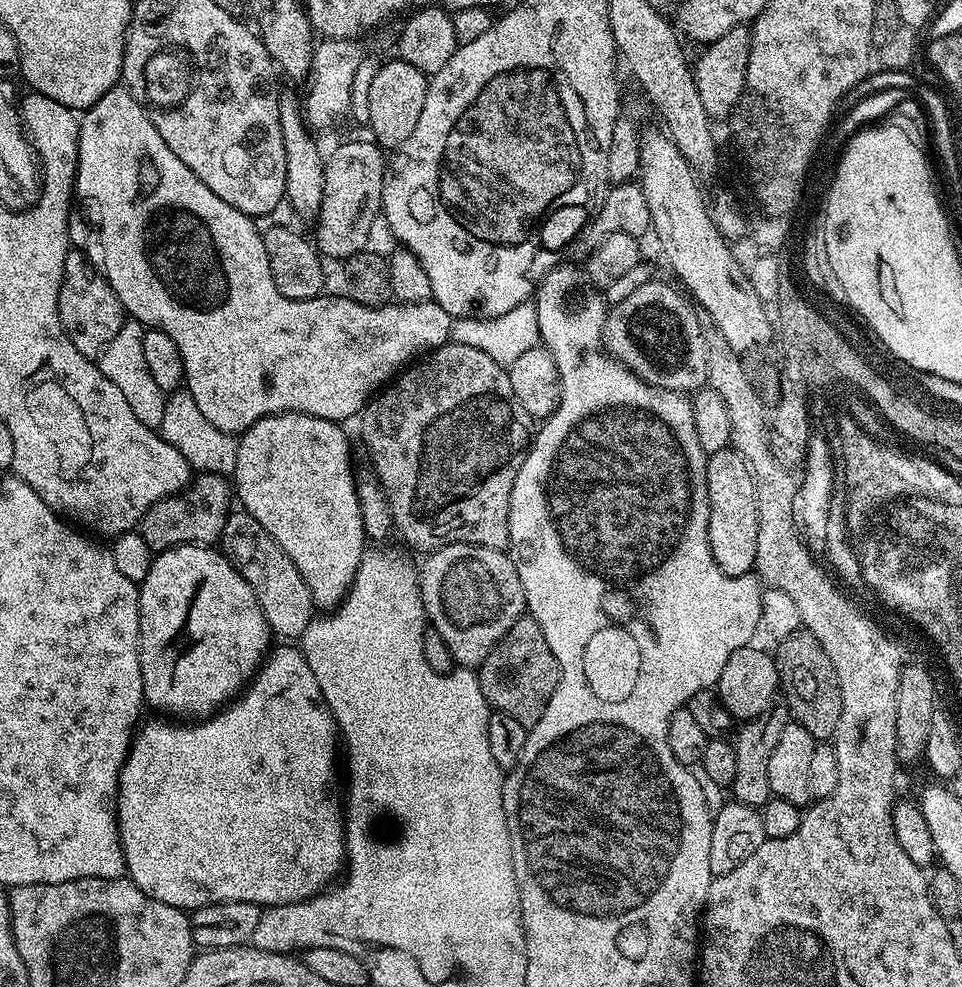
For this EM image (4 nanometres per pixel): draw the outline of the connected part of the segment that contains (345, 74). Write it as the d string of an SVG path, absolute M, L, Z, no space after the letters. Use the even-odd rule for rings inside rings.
M321 39L312 50L312 65L306 77L308 93L302 96L304 119L309 128L332 128L342 116L349 115L352 106L352 87L354 73L358 66L366 59L366 52L359 39L330 40ZM321 43L321 44L320 44Z

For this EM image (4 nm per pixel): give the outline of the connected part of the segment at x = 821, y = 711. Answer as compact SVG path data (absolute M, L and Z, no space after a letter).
M807 630L794 632L775 646L774 659L780 675L782 703L787 706L789 717L810 730L817 742L831 741L838 730L838 718L842 718L842 690L830 654L822 650L818 638Z

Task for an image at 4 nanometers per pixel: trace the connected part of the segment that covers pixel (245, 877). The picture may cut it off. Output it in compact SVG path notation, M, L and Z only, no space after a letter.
M299 647L275 648L265 655L264 663L242 695L213 712L211 716L196 723L173 722L168 718L145 719L132 737L128 757L120 768L120 789L116 795L116 822L120 826L120 845L124 851L126 876L138 886L138 890L144 892L145 896L153 896L158 902L166 902L166 906L185 910L195 910L207 904L222 902L290 906L299 900L306 900L310 896L315 896L321 887L319 876L323 874L324 868L320 865L320 840L340 842L344 839L342 800L341 797L340 800L336 797L336 752L338 756L336 719L332 717L332 711L322 698L318 678L314 678L314 670L310 670Z

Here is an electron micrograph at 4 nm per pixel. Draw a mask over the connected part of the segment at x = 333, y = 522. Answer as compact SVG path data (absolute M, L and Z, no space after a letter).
M281 412L278 416L267 416L254 422L254 426L250 426L242 433L236 446L237 464L234 473L234 496L239 507L250 513L260 523L262 530L266 530L266 534L270 534L270 538L274 538L274 542L278 542L278 546L282 546L282 550L290 558L290 562L294 562L294 566L298 566L298 574L302 574L302 578L312 595L312 603L320 610L331 610L344 599L348 587L352 584L352 579L356 576L360 559L364 557L366 551L364 523L360 513L358 476L352 473L352 448L348 445L348 436L340 428L343 427L334 420L307 416L304 412Z

